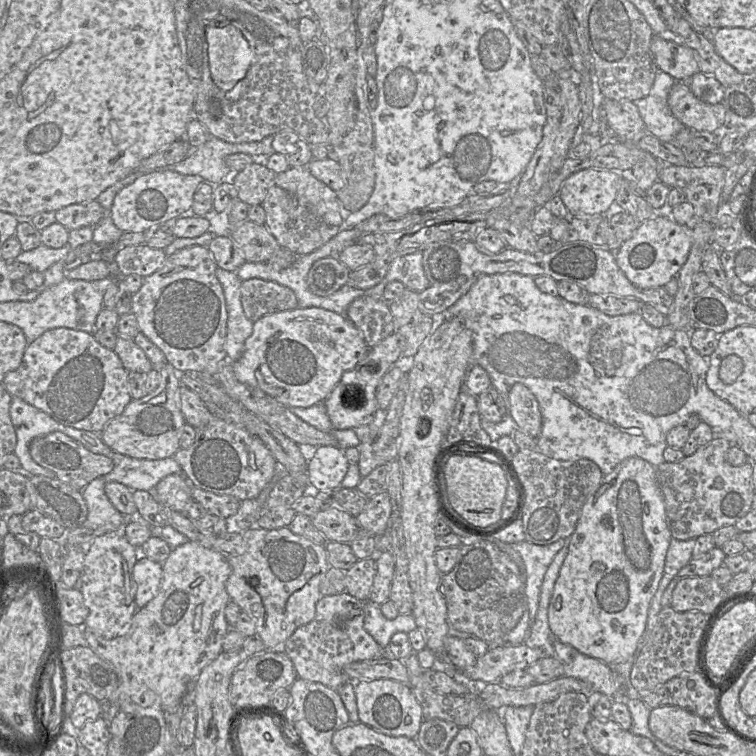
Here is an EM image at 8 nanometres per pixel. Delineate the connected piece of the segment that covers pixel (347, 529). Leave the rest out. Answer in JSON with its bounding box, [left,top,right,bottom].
[311,506,360,543]

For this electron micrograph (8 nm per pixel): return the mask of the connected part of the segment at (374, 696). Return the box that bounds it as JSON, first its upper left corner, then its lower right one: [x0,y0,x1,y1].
[354,679,423,737]

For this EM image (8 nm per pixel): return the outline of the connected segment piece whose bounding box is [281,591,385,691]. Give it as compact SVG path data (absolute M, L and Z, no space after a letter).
M345 591L321 596L314 619L297 628L281 647L292 661L298 678L321 683L335 691L349 681L343 671L346 665L385 654L385 649L364 628L364 602Z

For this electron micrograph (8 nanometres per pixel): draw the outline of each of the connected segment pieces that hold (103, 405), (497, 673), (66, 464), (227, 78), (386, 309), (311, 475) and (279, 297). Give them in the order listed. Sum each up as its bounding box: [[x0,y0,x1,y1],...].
[[2,328,132,433],[460,643,545,683],[29,431,114,490],[206,25,253,93],[345,297,394,348],[306,445,349,491],[241,278,298,322]]

